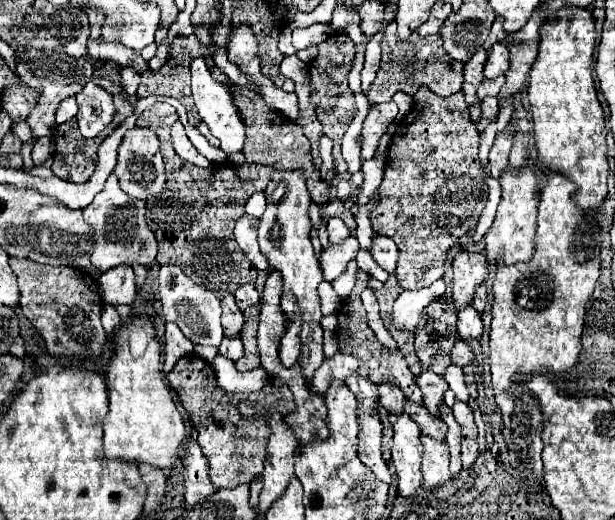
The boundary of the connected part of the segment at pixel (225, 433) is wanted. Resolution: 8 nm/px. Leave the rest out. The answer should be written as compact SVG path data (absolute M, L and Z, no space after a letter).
M195 353L185 355L169 373L169 383L177 391L179 401L187 409L193 421L193 427L197 429L201 451L209 459L209 479L217 489L231 489L231 487L237 487L239 483L251 483L257 475L263 473L265 447L267 447L267 435L269 435L265 421L239 419L235 405L229 405L227 409L223 409L219 401L223 399L225 391L217 385L215 371L205 359L195 357Z

